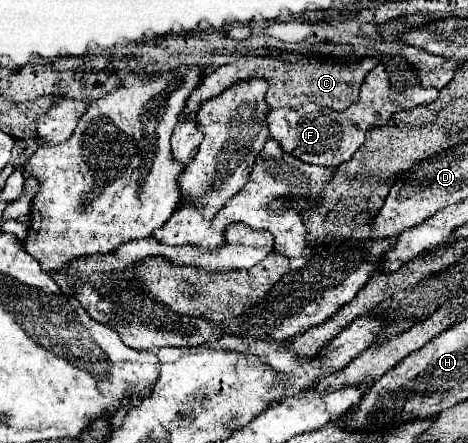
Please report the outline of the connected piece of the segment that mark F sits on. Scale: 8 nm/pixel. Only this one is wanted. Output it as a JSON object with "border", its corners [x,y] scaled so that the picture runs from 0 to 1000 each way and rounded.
{"border":[[[801,149],[767,208],[763,230],[746,239],[733,253],[712,253],[712,248],[686,248],[673,235],[652,235],[643,244],[592,244],[571,257],[575,275],[575,298],[579,307],[600,325],[600,334],[622,348],[626,357],[639,357],[656,370],[677,370],[677,375],[699,375],[699,379],[720,379],[724,370],[741,366],[771,330],[780,298],[793,293],[797,284],[818,284],[844,253],[857,248],[878,248],[908,239],[934,221],[929,199],[904,199],[900,190],[887,190],[870,199],[861,212],[853,203],[840,203],[831,190],[840,149]]]}

